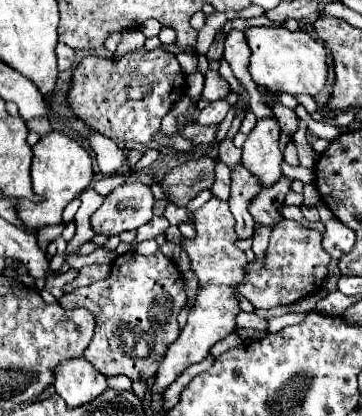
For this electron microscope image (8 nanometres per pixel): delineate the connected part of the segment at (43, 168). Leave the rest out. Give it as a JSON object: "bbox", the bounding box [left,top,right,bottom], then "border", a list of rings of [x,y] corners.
{"bbox":[17,131,93,229],"border":[[[49,131],[45,137],[33,145],[33,191],[41,197],[41,203],[27,203],[27,199],[19,199],[17,215],[29,229],[41,229],[45,225],[61,223],[61,213],[69,201],[73,201],[79,193],[83,193],[93,181],[93,159],[83,143],[69,137],[63,131]]]}

